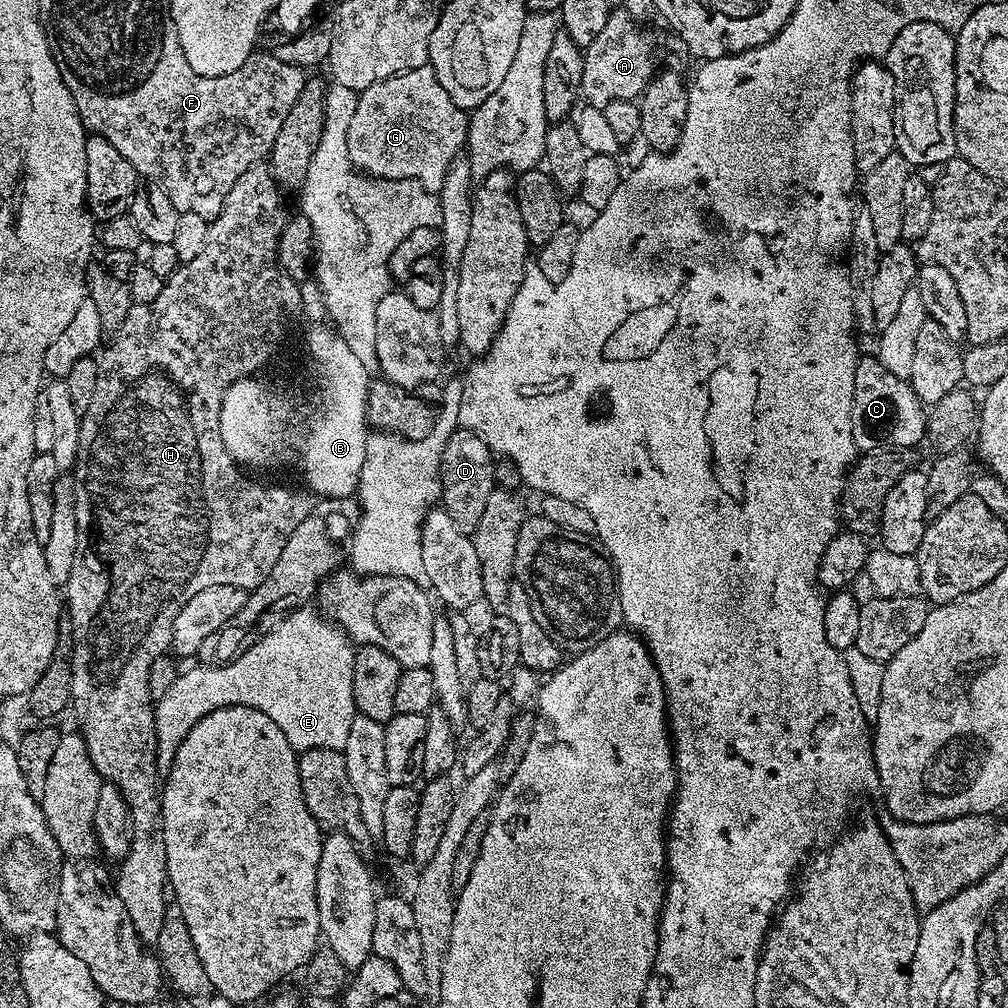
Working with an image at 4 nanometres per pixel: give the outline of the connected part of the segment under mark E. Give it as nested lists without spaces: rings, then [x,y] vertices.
[[[305,606],[295,609],[288,613],[276,627],[270,629],[257,644],[245,648],[235,660],[231,663],[201,663],[201,668],[188,668],[164,693],[159,693],[156,705],[156,739],[158,741],[158,752],[161,757],[175,757],[180,751],[180,745],[183,744],[186,734],[190,734],[190,730],[194,730],[194,726],[198,722],[202,722],[202,718],[206,718],[206,714],[210,714],[219,708],[226,706],[246,706],[247,708],[256,708],[260,712],[265,712],[274,723],[278,726],[278,730],[282,730],[282,734],[286,734],[286,738],[292,744],[292,747],[297,750],[305,748],[338,748],[344,749],[346,746],[346,737],[350,734],[350,722],[354,722],[356,717],[356,703],[354,702],[354,658],[356,657],[356,648],[351,640],[344,632],[344,629],[339,624],[328,619],[327,616],[319,611],[313,610],[311,607]]]

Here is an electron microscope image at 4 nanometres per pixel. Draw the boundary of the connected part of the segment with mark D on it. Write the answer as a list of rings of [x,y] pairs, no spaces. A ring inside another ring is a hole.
[[[457,427],[450,434],[440,459],[440,500],[446,514],[450,514],[450,518],[454,518],[464,532],[475,532],[486,511],[486,498],[490,498],[497,487],[492,449],[469,428]]]

